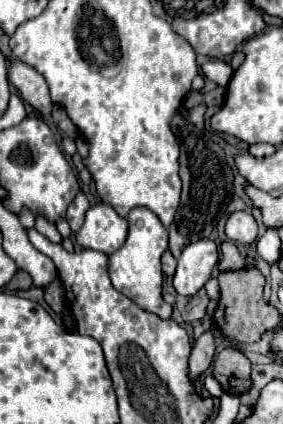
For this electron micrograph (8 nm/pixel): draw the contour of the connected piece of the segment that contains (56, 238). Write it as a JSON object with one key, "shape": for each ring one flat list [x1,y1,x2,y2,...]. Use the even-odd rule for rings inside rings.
{"shape":[[36,216,36,230,40,234,44,234,50,242,62,242,62,236,60,232,56,230,56,226,52,222,48,222,44,216]]}

